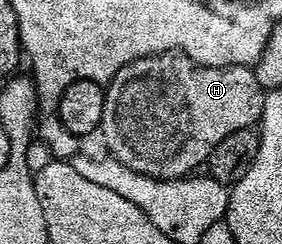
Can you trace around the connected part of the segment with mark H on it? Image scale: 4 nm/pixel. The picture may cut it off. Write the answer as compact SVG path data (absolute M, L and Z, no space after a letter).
M169 52L166 54L155 54L149 58L138 60L134 64L124 66L122 72L118 72L118 76L107 83L105 96L105 118L102 129L102 137L104 142L109 146L111 157L124 163L128 168L134 169L138 173L145 174L146 177L154 177L161 179L185 179L195 175L196 170L207 163L208 158L214 152L214 148L218 148L218 144L222 144L222 140L226 140L226 136L234 136L234 132L239 130L251 130L264 117L264 100L266 91L258 84L258 76L255 69L246 66L234 67L204 67L195 64L189 65L189 70L184 70L186 58L183 53Z

